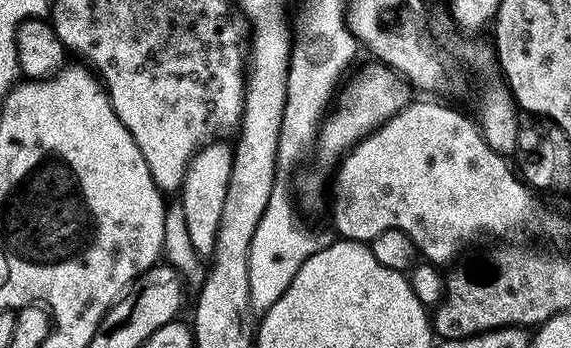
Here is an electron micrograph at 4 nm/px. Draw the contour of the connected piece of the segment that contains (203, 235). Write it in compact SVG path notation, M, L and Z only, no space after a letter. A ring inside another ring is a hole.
M223 140L207 143L187 166L187 174L183 177L181 195L183 194L183 222L187 225L187 238L191 246L199 254L214 255L215 241L221 224L221 212L225 212L225 192L229 189L229 172L231 171L231 155L233 153L230 145Z

